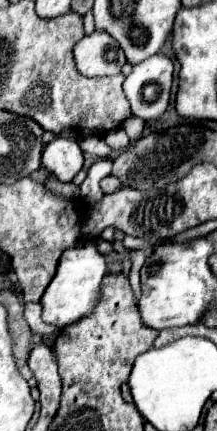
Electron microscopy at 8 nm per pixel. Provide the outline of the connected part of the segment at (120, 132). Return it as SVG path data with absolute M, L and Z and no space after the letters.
M116 128L116 130L112 130L112 132L106 132L106 134L104 134L104 140L106 140L106 144L108 144L114 152L126 150L126 148L130 146L130 140L128 140L124 128Z

